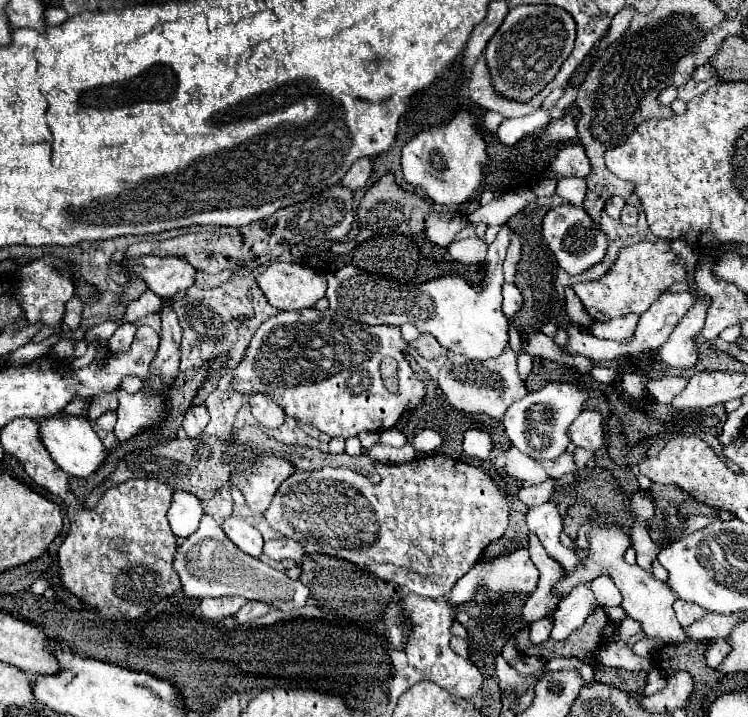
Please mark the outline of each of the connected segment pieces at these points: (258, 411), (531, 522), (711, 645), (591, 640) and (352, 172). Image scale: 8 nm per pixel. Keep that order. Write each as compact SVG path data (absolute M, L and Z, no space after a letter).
M264 393L248 395L248 405L252 415L264 427L280 427L284 423L284 411Z
M548 501L538 507L530 507L528 515L526 515L526 525L530 531L534 531L540 537L544 549L548 551L548 555L554 561L558 561L568 571L578 567L576 555L560 543L562 515L560 515L558 505L554 501Z
M704 639L700 643L704 643L704 647L706 647L705 658L710 667L718 667L724 661L724 657L732 651L730 649L732 645L726 639L716 639L716 641Z
M592 613L590 619L576 631L570 633L564 641L552 641L548 639L548 649L552 651L552 658L558 657L580 657L586 658L589 662L596 662L596 650L600 649L602 643L602 631L608 625L606 613Z
M362 157L348 169L348 173L342 177L340 183L346 185L348 189L358 191L366 185L368 177L372 175L372 167L374 167L374 157Z

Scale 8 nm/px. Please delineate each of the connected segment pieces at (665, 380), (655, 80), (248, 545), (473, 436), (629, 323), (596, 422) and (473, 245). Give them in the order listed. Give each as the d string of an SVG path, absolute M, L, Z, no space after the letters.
M666 375L658 381L650 381L648 389L658 403L672 403L672 399L684 391L684 387L688 385L688 379L690 379L688 375L676 375L676 377Z
M672 15L654 21L646 29L610 45L606 53L590 69L584 83L580 85L580 93L576 99L576 105L582 111L582 117L578 121L578 135L592 165L592 171L586 177L588 191L582 207L596 223L600 223L600 213L608 197L612 195L628 197L634 189L632 183L618 179L606 169L604 151L624 143L626 137L632 133L632 129L636 129L636 125L650 119L662 119L674 115L672 109L660 105L656 97L664 87L668 87L668 79L676 61L684 57L700 37L702 31L696 31L696 27L688 23L686 15Z
M226 517L222 523L224 533L234 541L244 553L258 557L262 553L262 535L258 529L254 529L250 523L246 523L242 517Z
M468 429L463 438L463 451L468 457L488 459L490 453L490 437L480 429Z
M628 313L628 317L616 317L612 321L594 321L590 331L594 337L600 339L612 339L612 341L628 341L638 325L638 315Z
M582 411L570 425L570 439L574 445L590 451L598 451L604 445L602 415L598 411Z
M468 237L468 239L462 239L462 241L454 241L450 247L448 247L450 255L460 261L460 263L466 263L466 265L478 265L478 263L484 263L486 259L486 251L488 251L488 245L484 239L480 237Z

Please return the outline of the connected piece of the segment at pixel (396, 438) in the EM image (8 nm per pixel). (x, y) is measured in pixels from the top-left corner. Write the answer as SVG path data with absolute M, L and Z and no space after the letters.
M382 431L380 433L380 443L390 445L390 447L404 447L404 433L400 431Z

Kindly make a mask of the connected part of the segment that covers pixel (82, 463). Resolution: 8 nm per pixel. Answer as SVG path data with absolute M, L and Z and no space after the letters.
M56 415L50 419L40 421L40 433L42 433L42 443L48 449L50 457L56 461L56 465L66 471L72 477L86 479L92 473L96 473L102 463L108 457L108 451L100 437L94 433L90 423L84 417L68 417L68 415Z

